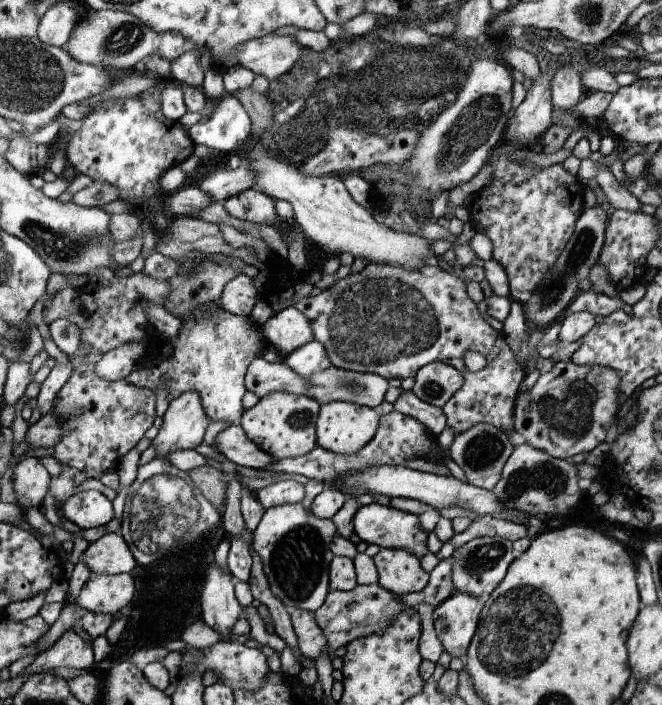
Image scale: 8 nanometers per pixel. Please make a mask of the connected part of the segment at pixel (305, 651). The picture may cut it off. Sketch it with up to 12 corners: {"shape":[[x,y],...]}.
{"shape":[[313,612],[290,616],[298,650],[315,661],[329,651]]}

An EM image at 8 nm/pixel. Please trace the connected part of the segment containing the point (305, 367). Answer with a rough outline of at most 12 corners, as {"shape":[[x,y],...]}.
{"shape":[[309,342],[282,359],[300,376],[332,365],[327,350]]}

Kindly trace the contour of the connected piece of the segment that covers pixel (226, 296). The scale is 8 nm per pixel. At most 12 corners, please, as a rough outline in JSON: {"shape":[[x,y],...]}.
{"shape":[[242,274],[224,286],[219,302],[230,314],[249,316],[258,290]]}

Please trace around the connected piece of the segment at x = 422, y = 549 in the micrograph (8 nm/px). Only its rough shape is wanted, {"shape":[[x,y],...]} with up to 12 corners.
{"shape":[[371,503],[355,514],[355,534],[381,549],[423,558],[429,533],[416,514]]}

